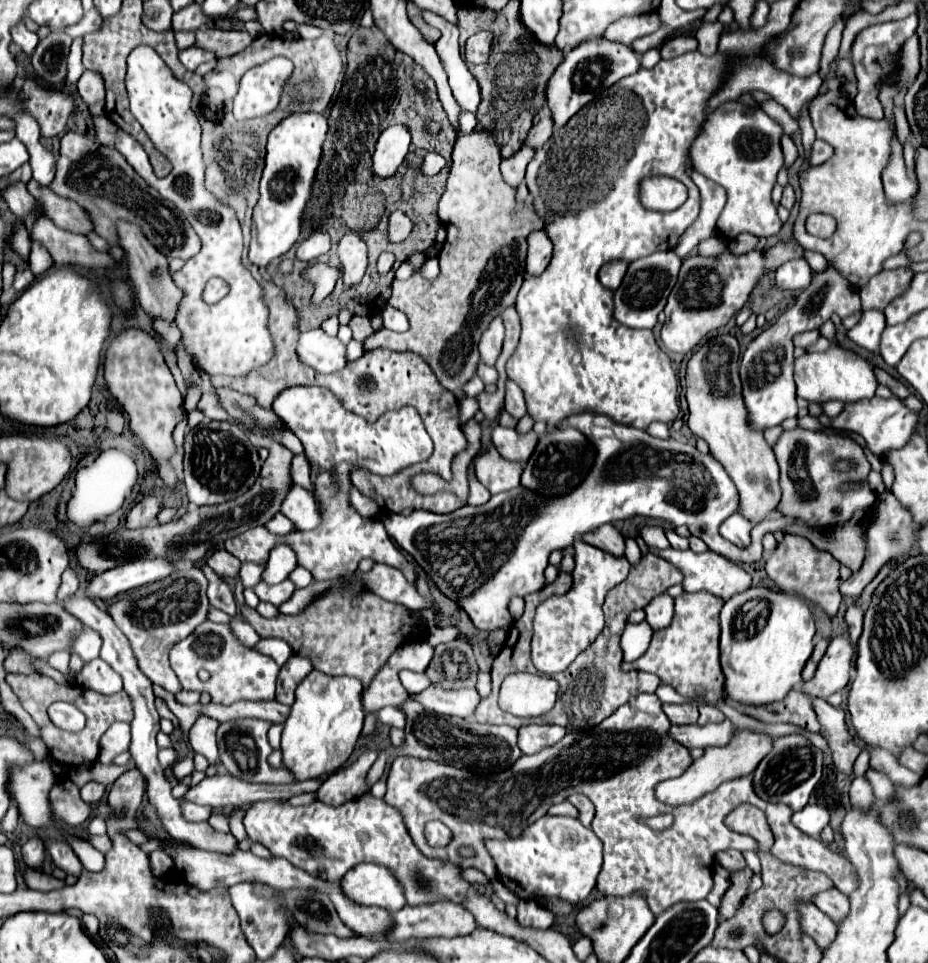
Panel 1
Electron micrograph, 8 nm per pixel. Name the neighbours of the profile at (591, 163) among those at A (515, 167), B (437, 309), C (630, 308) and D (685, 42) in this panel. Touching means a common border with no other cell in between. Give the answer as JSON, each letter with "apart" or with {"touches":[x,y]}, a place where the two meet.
{"A":{"touches":[527,165]},"B":{"touches":[536,214]},"C":{"touches":[619,321]},"D":{"touches":[679,55]}}

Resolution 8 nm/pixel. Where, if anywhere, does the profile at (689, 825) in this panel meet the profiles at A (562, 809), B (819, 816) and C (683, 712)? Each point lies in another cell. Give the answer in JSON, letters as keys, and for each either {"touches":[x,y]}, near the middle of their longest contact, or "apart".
{"A":{"touches":[554,804]},"B":{"touches":[800,829]},"C":{"touches":[666,714]}}

